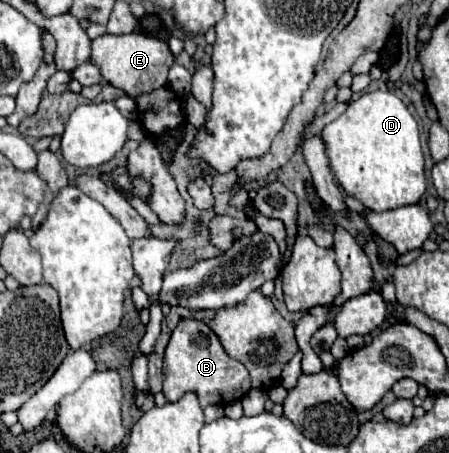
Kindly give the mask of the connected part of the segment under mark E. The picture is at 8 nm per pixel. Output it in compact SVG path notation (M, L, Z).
M128 33L128 35L100 35L92 41L92 63L98 65L102 77L122 89L124 93L138 97L144 93L150 93L154 89L160 89L166 85L166 75L170 65L174 63L174 57L168 49L168 45L156 37L146 37L142 33Z

